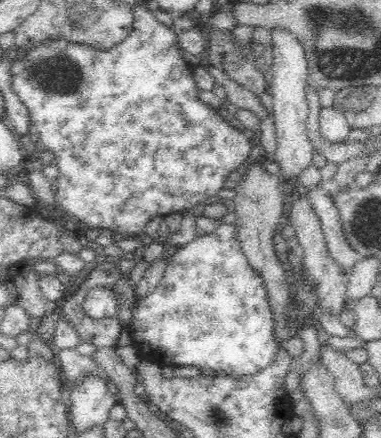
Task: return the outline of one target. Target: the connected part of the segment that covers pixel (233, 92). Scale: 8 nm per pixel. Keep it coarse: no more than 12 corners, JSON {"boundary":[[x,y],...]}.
{"boundary":[[208,65],[214,87],[224,87],[230,111],[248,109],[260,121],[270,115],[260,97]]}

